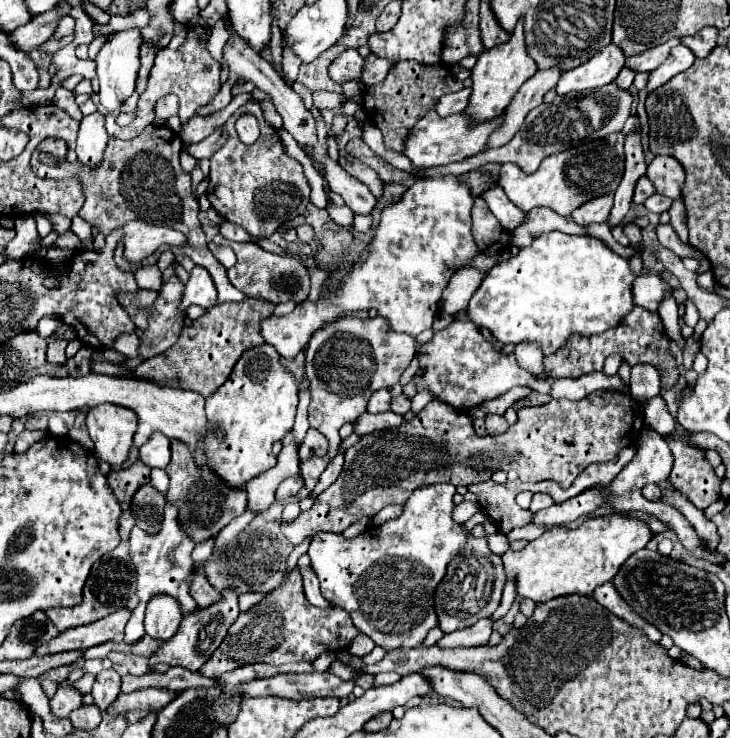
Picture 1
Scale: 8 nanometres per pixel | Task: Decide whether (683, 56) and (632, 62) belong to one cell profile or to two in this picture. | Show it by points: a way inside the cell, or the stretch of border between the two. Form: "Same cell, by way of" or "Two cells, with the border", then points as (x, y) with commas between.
Two cells, with the border (650, 72), (653, 72), (660, 64), (663, 64), (670, 57), (670, 52), (681, 43)

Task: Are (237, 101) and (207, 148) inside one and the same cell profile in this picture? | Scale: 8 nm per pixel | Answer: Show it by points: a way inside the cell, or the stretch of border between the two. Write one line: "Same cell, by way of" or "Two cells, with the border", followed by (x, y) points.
Two cells, with the border (190, 145), (202, 142), (204, 138), (208, 138), (208, 136), (212, 135), (216, 130), (218, 130), (218, 128), (222, 128), (225, 126)

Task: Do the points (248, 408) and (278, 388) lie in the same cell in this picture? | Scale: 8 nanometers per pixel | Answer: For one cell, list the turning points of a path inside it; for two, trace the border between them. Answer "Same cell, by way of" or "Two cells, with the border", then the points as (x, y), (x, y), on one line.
Same cell, by way of (263, 397)

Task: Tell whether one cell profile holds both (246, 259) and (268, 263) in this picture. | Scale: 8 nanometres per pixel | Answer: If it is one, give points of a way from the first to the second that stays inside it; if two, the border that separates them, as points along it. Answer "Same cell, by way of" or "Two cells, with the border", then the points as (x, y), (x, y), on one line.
Same cell, by way of (257, 262)

